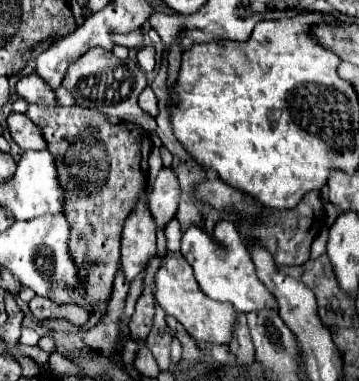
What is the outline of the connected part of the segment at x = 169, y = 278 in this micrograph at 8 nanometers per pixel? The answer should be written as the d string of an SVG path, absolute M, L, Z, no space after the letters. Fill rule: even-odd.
M180 251L166 253L162 259L162 265L156 273L156 301L158 305L172 317L176 317L178 323L184 325L184 329L194 337L210 343L226 343L232 335L232 325L236 321L236 311L230 303L220 303L210 297L206 297L192 275L192 265L184 259Z

